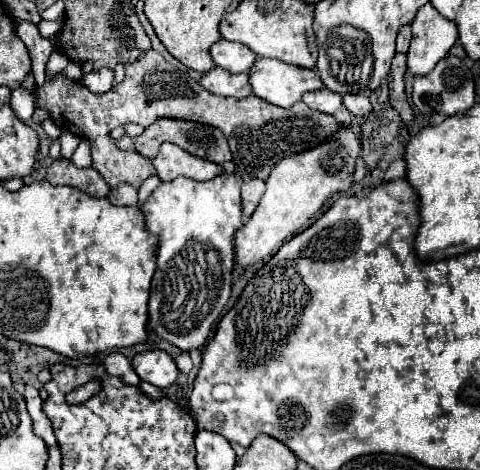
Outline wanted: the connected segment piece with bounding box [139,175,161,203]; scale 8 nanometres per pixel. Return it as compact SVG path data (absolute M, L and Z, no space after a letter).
M153 175L153 177L149 177L143 185L141 185L141 189L139 189L139 203L143 203L157 187L159 187L159 183L161 183L161 179L157 177L157 175Z

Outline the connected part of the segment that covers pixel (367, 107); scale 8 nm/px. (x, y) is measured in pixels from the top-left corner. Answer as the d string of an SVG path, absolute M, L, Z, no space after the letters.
M345 95L343 103L353 115L359 115L359 117L363 117L363 115L367 115L371 111L371 103L369 103L369 99L365 95Z

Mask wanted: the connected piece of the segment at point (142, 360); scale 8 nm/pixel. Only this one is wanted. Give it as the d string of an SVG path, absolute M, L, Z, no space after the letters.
M145 351L133 357L131 361L135 373L141 377L141 381L147 381L159 389L169 387L175 383L179 371L175 361L165 351Z

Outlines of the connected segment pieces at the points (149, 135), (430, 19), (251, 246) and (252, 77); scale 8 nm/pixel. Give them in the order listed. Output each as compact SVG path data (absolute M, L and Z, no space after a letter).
M159 119L151 127L147 127L143 135L135 137L135 149L137 149L137 153L153 159L157 155L157 151L159 151L159 145L165 143L165 141L175 143L181 149L185 149L187 153L197 155L197 157L207 159L207 161L213 161L217 165L223 165L225 161L231 159L231 151L229 151L227 139L225 139L225 135L217 127L213 127L213 131L211 131L209 125L201 125L201 123L193 123L193 121L181 121L181 119Z
M425 3L413 23L413 41L407 53L407 67L413 75L425 75L433 71L439 59L443 59L457 41L457 25L451 19L439 15L439 11Z
M341 127L335 131L335 137L327 139L325 143L281 159L267 179L267 191L261 197L255 213L235 235L237 265L247 269L257 263L265 263L265 259L271 259L271 255L277 253L285 241L307 229L315 221L315 213L333 193L347 191L351 187L355 159L359 153L361 133L355 133L351 127Z
M257 57L253 63L249 71L249 85L253 87L253 95L277 107L291 107L301 101L303 93L325 87L315 69L285 65L265 57Z

